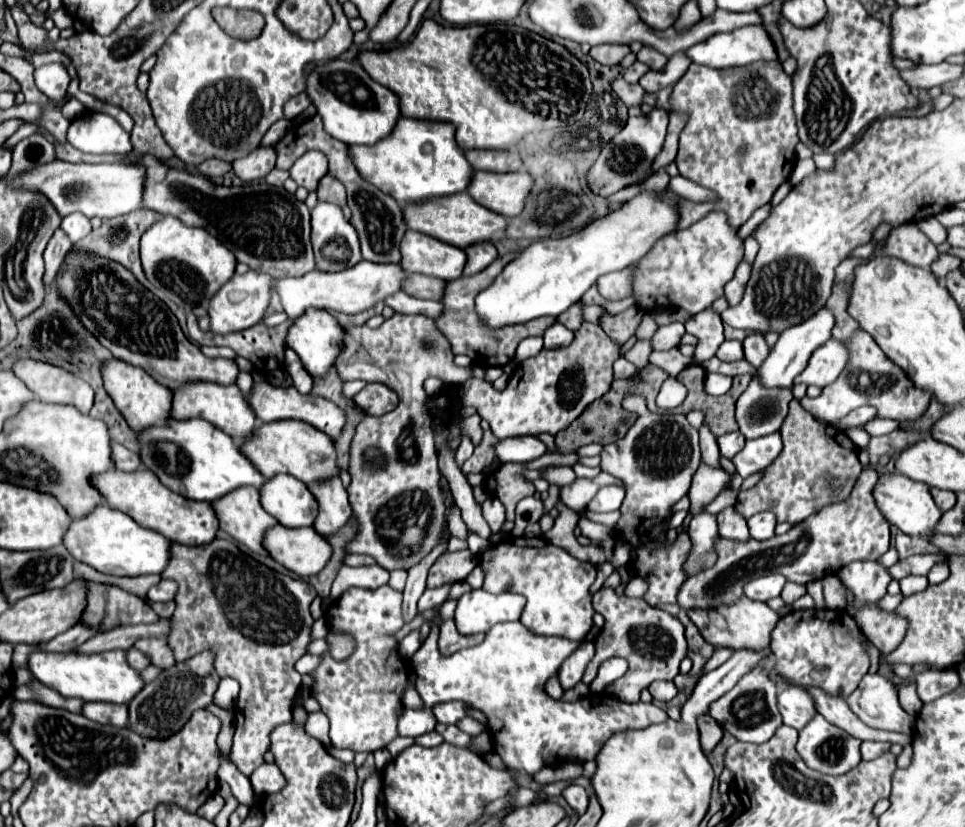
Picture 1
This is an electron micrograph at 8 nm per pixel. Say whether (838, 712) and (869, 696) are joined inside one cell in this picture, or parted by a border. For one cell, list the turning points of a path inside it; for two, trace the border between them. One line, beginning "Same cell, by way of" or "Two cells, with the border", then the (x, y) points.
Two cells, with the border (847, 700), (847, 705), (850, 706), (851, 711), (863, 723), (865, 723), (865, 725), (871, 726), (873, 729), (904, 733), (911, 737)

